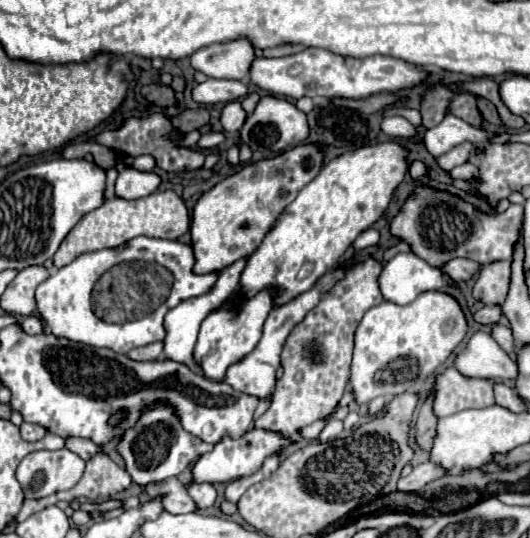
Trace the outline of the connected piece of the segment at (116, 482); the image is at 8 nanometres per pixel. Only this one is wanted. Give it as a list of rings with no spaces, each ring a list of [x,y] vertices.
[[[99,453],[91,461],[87,461],[87,469],[75,487],[71,487],[67,491],[53,493],[43,499],[25,501],[19,519],[29,517],[31,513],[35,513],[43,507],[49,507],[51,503],[57,503],[57,501],[71,503],[79,497],[87,497],[91,501],[103,501],[107,497],[115,497],[117,493],[127,491],[131,487],[131,483],[133,483],[131,475],[123,467],[119,467],[109,455]]]

